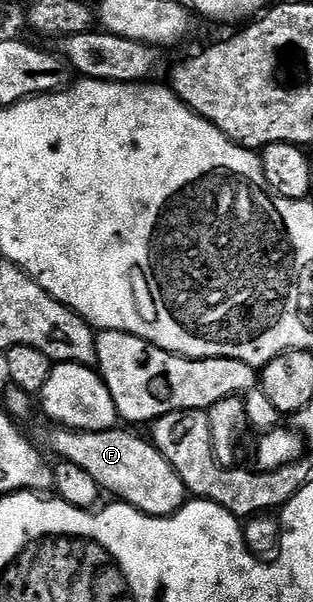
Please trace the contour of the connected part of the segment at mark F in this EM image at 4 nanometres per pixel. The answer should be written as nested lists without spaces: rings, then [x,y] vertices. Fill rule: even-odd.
[[[52,428],[48,446],[61,462],[76,464],[95,480],[99,489],[113,499],[127,502],[135,510],[155,518],[168,518],[178,509],[176,494],[172,491],[174,475],[170,464],[158,453],[144,454],[144,442],[128,430],[70,430]]]

